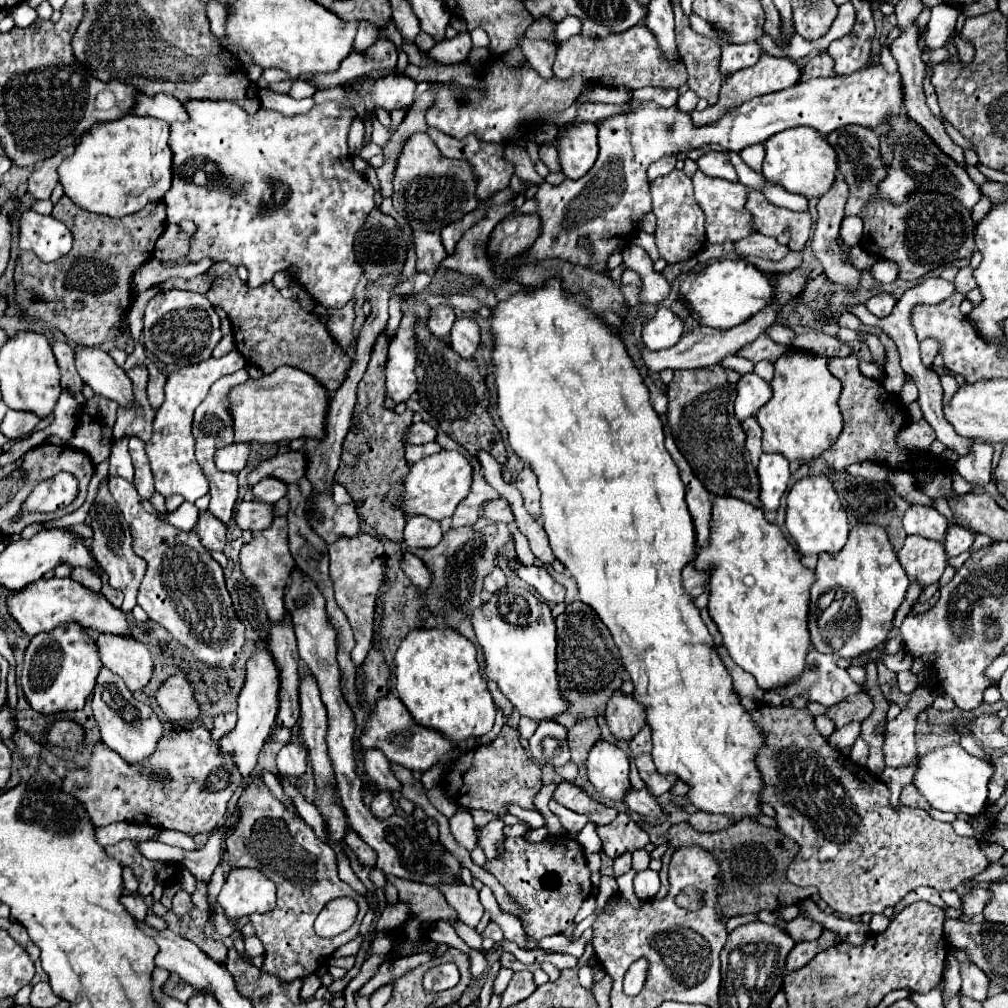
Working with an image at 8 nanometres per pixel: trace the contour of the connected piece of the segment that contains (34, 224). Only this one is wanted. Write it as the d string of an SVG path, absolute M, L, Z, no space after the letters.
M25 211L21 215L21 241L23 251L35 253L41 261L51 263L67 255L73 247L73 235L55 217L45 217L35 211Z

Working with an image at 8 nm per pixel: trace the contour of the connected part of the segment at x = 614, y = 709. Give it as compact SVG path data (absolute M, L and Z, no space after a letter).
M615 691L611 701L607 703L605 721L609 731L619 741L631 741L633 735L645 725L645 709L633 695L625 695L623 691Z

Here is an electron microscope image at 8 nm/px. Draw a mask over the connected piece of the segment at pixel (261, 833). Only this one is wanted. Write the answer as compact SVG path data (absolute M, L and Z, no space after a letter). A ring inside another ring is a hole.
M261 777L255 779L239 797L239 805L243 805L243 821L239 823L239 829L227 837L229 865L253 867L277 885L277 907L263 915L251 915L255 935L265 947L265 963L261 969L279 977L283 983L305 979L321 965L325 965L337 947L345 945L359 933L359 925L369 905L365 897L355 893L345 881L339 879L335 851L319 837L315 837L315 831L299 813L287 811L285 805L277 801L263 785ZM337 897L355 899L359 905L359 915L345 933L323 939L315 933L313 921L319 911Z

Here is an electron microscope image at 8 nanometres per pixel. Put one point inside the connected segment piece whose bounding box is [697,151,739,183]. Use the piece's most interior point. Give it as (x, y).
(715, 164)

